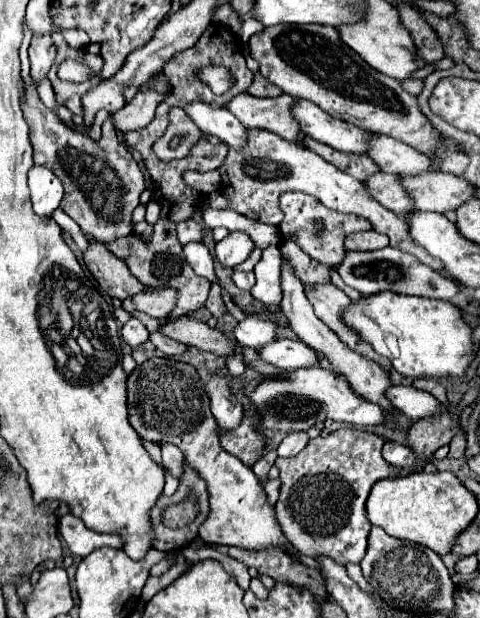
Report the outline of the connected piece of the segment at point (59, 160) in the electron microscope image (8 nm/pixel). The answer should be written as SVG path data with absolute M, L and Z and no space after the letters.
M35 82L23 88L23 106L31 128L35 164L49 168L65 186L59 208L71 216L83 232L93 234L99 242L113 242L121 236L129 236L133 232L131 214L145 190L145 180L131 152L119 144L111 122L105 122L101 140L93 142L87 134L65 126L49 108L45 108L37 96Z

